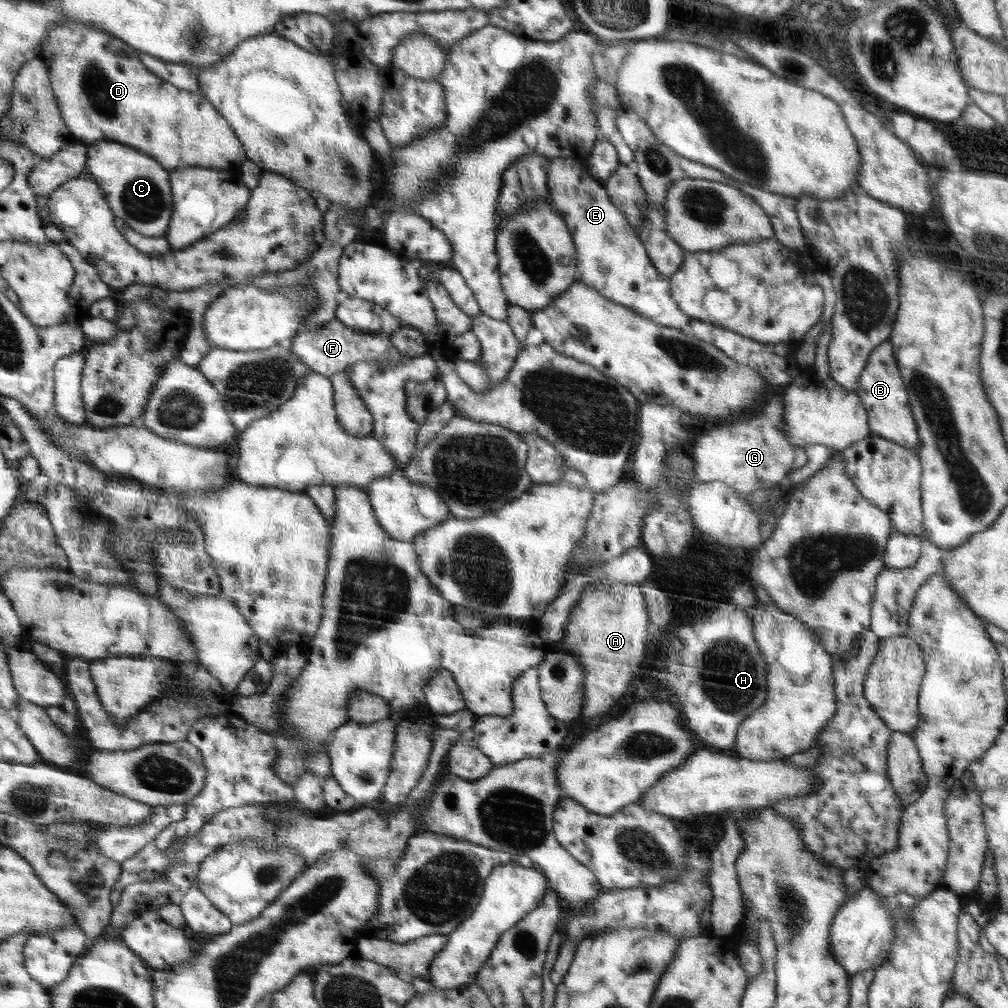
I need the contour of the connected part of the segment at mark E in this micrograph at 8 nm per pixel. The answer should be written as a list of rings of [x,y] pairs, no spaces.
[[[554,158],[550,160],[547,187],[552,202],[563,215],[567,228],[571,230],[574,238],[578,280],[595,288],[600,296],[607,297],[616,304],[624,305],[659,325],[686,329],[692,318],[682,312],[682,309],[672,299],[668,277],[660,275],[654,269],[645,247],[639,240],[639,234],[630,224],[626,212],[611,200],[603,181],[594,178],[587,171],[586,166],[579,163],[576,158]]]

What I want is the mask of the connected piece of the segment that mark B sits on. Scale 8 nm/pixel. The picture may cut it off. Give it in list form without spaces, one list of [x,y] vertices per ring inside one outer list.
[[[889,340],[880,343],[870,353],[866,366],[861,372],[856,394],[866,409],[871,432],[904,448],[916,448],[918,453],[921,444],[918,426],[908,402],[908,391],[893,355],[893,344]]]

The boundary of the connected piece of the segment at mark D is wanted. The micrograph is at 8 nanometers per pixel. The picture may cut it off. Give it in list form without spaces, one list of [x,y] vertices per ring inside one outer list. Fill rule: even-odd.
[[[79,20],[57,22],[48,32],[43,50],[36,58],[51,61],[51,85],[55,91],[56,100],[63,113],[67,127],[83,141],[91,144],[99,141],[118,141],[130,145],[140,152],[155,157],[165,169],[200,166],[224,170],[240,166],[246,159],[246,149],[226,122],[219,109],[212,105],[200,91],[190,92],[179,89],[170,81],[164,80],[146,67],[138,57],[138,50],[128,46],[120,38],[94,28],[90,24],[82,24]]]

